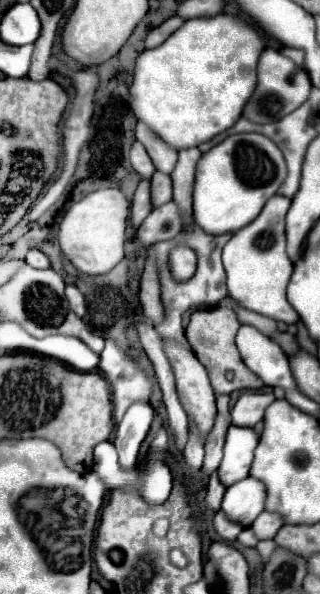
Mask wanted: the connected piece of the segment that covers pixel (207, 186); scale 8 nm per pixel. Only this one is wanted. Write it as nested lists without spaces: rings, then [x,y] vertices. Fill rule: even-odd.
[[[234,134],[200,156],[194,180],[194,222],[206,234],[234,234],[250,224],[286,178],[280,148],[262,134]]]

